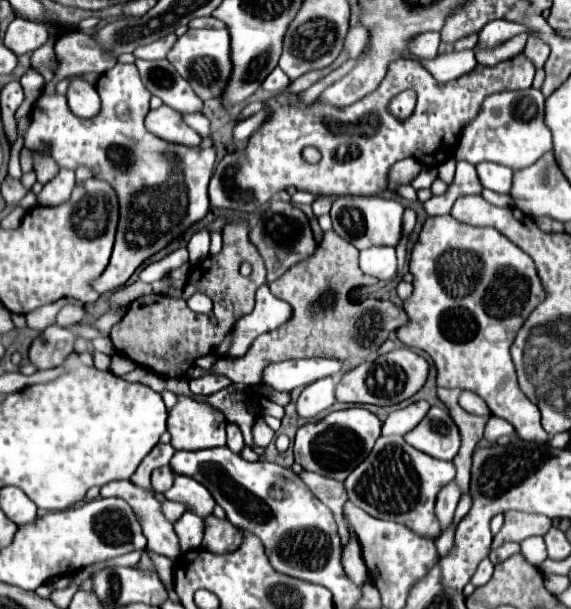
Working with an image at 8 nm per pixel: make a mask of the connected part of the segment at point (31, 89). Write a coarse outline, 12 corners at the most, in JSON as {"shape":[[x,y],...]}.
{"shape":[[26,70],[20,84],[24,102],[16,118],[32,110],[36,98],[42,94],[44,78],[34,70]]}

